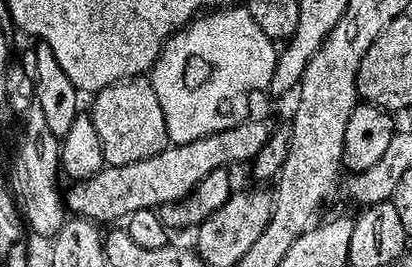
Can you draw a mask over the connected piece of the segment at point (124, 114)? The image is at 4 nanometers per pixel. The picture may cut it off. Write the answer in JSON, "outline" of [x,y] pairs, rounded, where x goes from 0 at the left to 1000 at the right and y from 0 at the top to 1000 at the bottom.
{"outline":[[[369,292],[301,296],[296,311],[252,326],[223,371],[226,404],[214,404],[211,427],[231,468],[231,498],[240,498],[240,543],[262,622],[318,618],[318,603],[376,588],[376,573],[410,536],[405,453],[396,438],[386,363],[376,363]]]}

